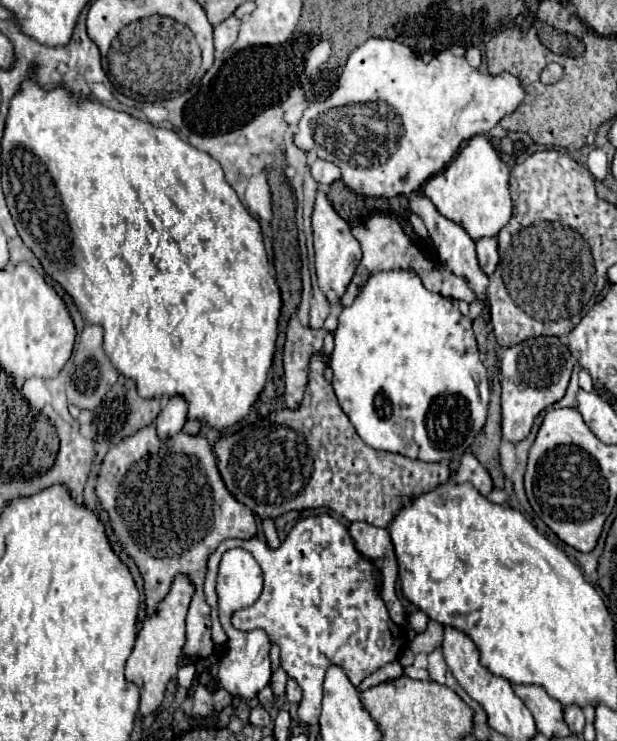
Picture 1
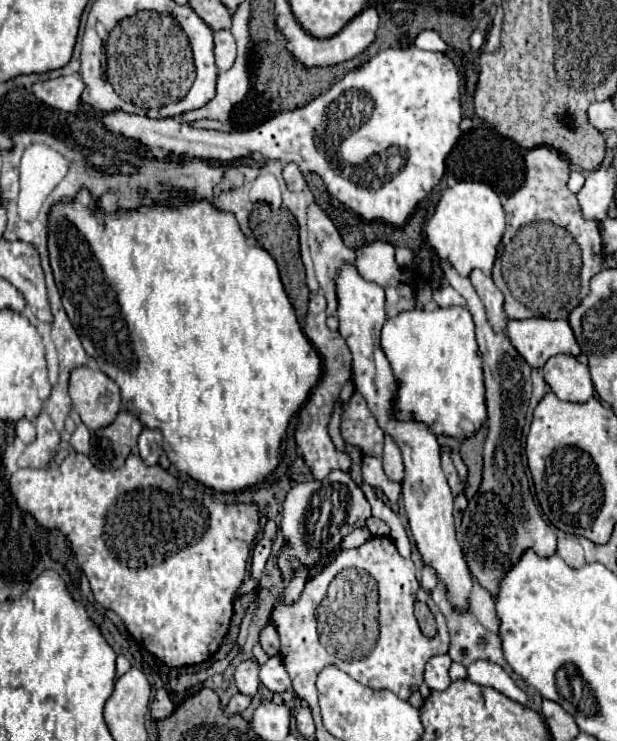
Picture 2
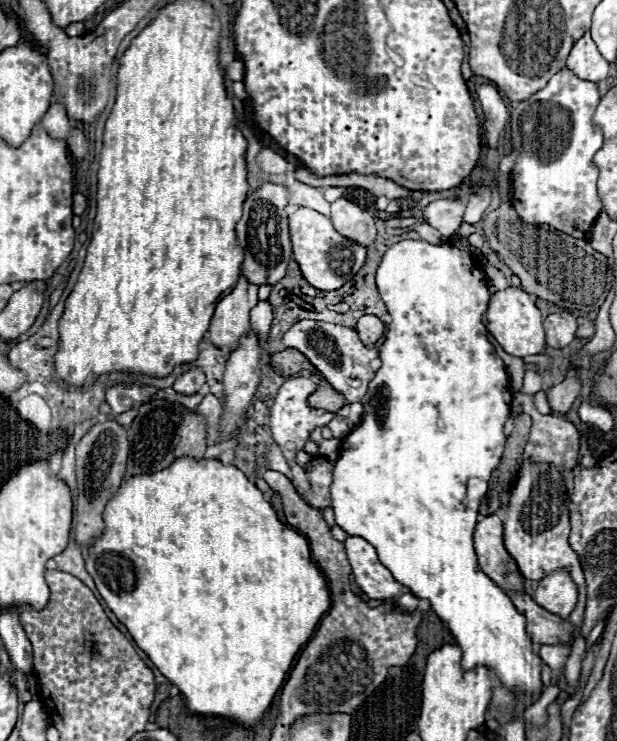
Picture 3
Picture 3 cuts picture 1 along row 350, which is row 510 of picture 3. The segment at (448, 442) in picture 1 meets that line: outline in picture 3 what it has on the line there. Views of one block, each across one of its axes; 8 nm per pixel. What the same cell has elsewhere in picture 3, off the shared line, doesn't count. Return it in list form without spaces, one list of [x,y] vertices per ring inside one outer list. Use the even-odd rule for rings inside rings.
[[[402,240],[402,242],[394,244],[392,248],[388,248],[388,252],[384,254],[384,258],[378,266],[378,272],[376,272],[376,284],[378,284],[382,300],[386,302],[388,314],[392,316],[392,322],[387,325],[388,332],[386,332],[384,344],[380,348],[382,368],[376,372],[374,380],[368,384],[368,392],[364,396],[362,422],[360,422],[360,426],[354,428],[354,432],[350,432],[342,440],[340,458],[336,460],[336,466],[334,466],[334,482],[332,482],[330,492],[332,492],[332,508],[334,508],[336,524],[342,530],[346,530],[350,536],[362,536],[364,540],[368,540],[376,548],[380,562],[392,572],[392,576],[402,586],[408,586],[414,596],[430,600],[430,608],[440,616],[440,620],[444,620],[448,624],[452,636],[456,638],[456,644],[464,652],[464,656],[462,656],[464,670],[486,666],[488,670],[492,670],[498,676],[498,680],[502,682],[502,686],[506,690],[510,690],[514,694],[526,694],[530,698],[536,698],[544,690],[544,682],[542,682],[544,662],[538,656],[538,652],[534,650],[534,644],[526,632],[524,616],[516,610],[516,606],[504,594],[504,590],[496,586],[496,582],[492,582],[484,572],[478,572],[478,558],[476,558],[474,540],[472,540],[474,528],[478,522],[476,516],[478,516],[480,500],[486,496],[490,476],[492,476],[494,468],[500,464],[500,458],[504,452],[504,444],[506,444],[504,424],[510,415],[512,402],[512,390],[508,384],[506,366],[502,358],[494,352],[494,346],[486,338],[486,328],[482,324],[482,316],[484,316],[488,302],[490,302],[486,276],[480,270],[480,266],[472,260],[472,256],[464,250],[458,250],[458,248],[448,246],[448,244],[434,246],[434,244],[428,244],[424,240]]]

